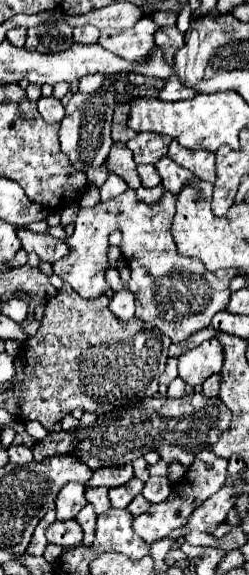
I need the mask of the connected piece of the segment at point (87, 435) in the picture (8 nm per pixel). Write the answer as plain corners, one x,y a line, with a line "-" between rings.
190,393
180,399
152,397
142,399
142,415
140,405
130,405
110,415
84,413
74,435
66,431
50,433
50,437
42,439
36,447
32,447
32,453
36,461
52,455
74,455
92,471
96,471
100,467
116,467
130,463
148,451
158,451
168,465
180,463
184,467
190,467
194,457
208,445
216,443
220,433
228,427
230,411
218,397
206,399
202,393

